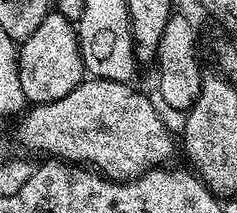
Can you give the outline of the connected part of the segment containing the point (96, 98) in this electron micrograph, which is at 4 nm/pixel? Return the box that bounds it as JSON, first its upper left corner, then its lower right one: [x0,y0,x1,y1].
[20,78,174,180]

